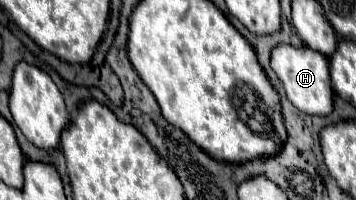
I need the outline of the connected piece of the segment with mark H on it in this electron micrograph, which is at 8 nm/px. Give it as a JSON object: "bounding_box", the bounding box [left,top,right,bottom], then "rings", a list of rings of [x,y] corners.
{"bounding_box":[270,44,332,116],"rings":[[[278,44],[272,48],[270,54],[272,70],[278,74],[278,78],[284,84],[288,100],[302,110],[304,114],[314,116],[326,116],[332,110],[332,86],[330,86],[330,74],[328,74],[328,58],[312,48],[306,46],[292,46],[292,44]]]}

